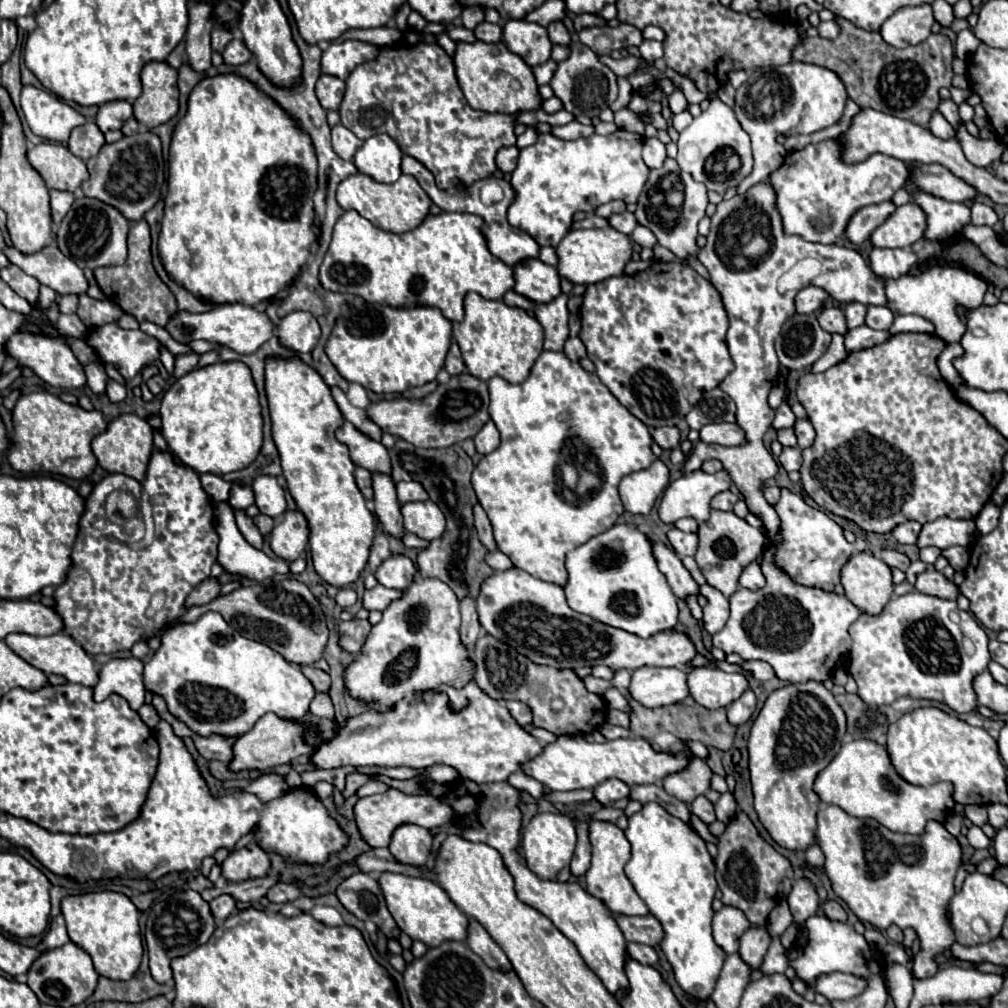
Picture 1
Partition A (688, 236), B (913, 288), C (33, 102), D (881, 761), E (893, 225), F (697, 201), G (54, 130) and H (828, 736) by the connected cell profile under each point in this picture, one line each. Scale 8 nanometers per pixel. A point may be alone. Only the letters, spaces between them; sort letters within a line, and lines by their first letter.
A F
B
C G
D
E
H

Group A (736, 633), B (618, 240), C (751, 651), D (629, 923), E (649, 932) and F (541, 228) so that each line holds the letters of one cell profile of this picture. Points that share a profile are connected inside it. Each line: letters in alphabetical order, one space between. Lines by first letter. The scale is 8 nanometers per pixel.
A C
B
D E
F

